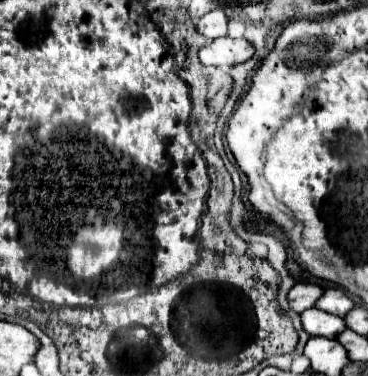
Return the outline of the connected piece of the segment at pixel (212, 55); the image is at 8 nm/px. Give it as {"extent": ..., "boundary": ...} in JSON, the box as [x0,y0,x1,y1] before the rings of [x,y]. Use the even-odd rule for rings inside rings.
{"extent":[199,38,255,68],"boundary":[[[217,38],[199,50],[199,60],[211,66],[233,68],[255,56],[255,46],[245,38]]]}

